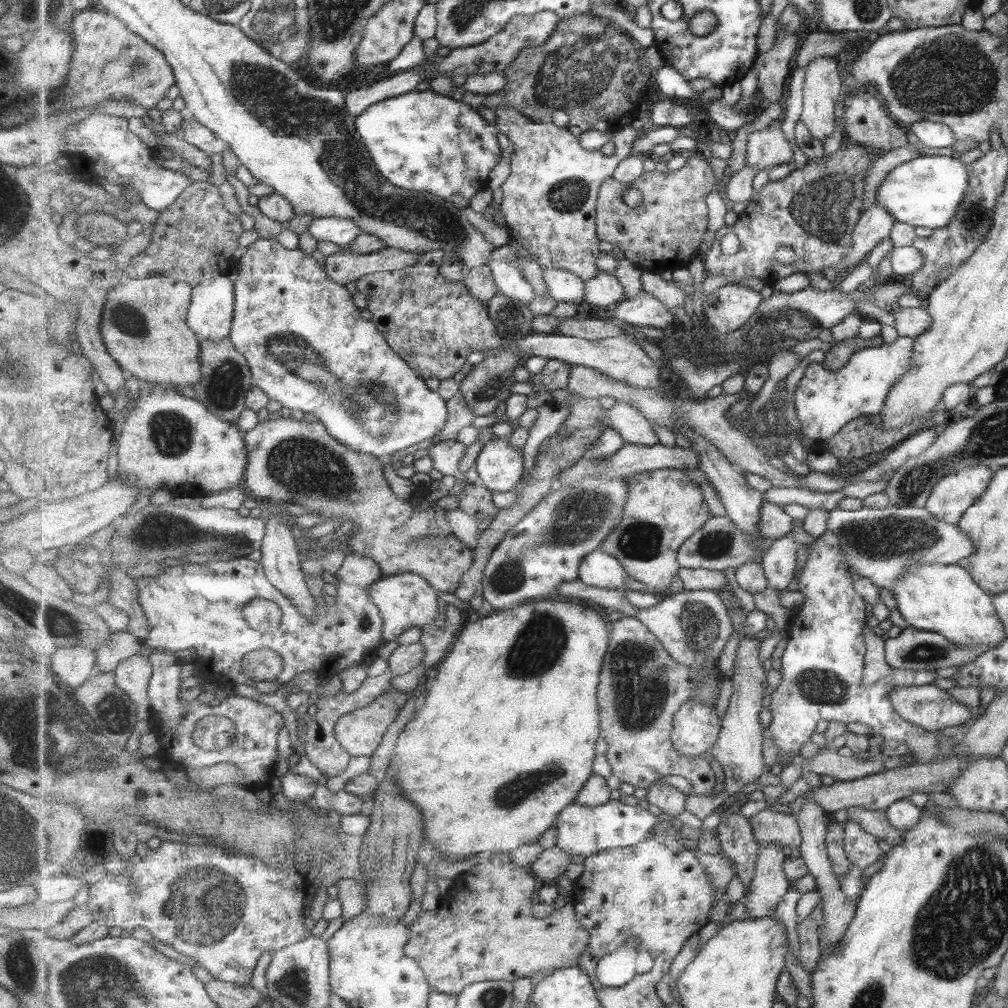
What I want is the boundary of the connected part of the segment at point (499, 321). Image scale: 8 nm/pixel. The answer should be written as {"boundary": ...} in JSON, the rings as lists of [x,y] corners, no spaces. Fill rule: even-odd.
{"boundary":[[[499,292],[488,302],[488,312],[495,321],[498,333],[508,341],[535,333],[533,323],[536,316],[528,304],[520,300]]]}

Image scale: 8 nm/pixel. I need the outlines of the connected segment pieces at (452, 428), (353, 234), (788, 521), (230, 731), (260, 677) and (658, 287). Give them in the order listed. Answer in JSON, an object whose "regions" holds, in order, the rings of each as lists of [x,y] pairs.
{"regions":[[[[462,393],[455,395],[447,401],[447,424],[440,434],[433,438],[435,445],[443,441],[451,440],[459,436],[461,428],[471,426],[475,420],[475,413],[467,406],[466,400]]],[[[313,218],[308,232],[323,242],[332,242],[343,248],[359,236],[359,226],[350,218]]],[[[764,501],[762,515],[758,524],[761,526],[760,536],[772,541],[790,534],[795,518],[785,508],[772,502]]],[[[207,715],[197,722],[192,737],[201,749],[217,752],[229,747],[236,734],[235,721],[223,715]]],[[[257,650],[249,652],[242,663],[245,675],[254,681],[277,681],[283,673],[284,659],[275,650]]],[[[643,271],[641,281],[643,281],[643,290],[653,293],[658,299],[669,305],[670,309],[683,307],[683,304],[687,304],[687,298],[690,298],[692,302],[692,295],[680,290],[677,282],[669,280],[667,275]]]]}

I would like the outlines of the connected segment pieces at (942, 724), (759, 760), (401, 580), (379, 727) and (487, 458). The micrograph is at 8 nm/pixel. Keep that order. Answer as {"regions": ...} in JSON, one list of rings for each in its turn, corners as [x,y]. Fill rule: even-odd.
{"regions":[[[[929,684],[895,688],[889,699],[902,718],[931,731],[961,725],[970,717],[965,705],[949,697],[945,690]]],[[[743,636],[739,640],[735,656],[735,674],[732,677],[734,692],[731,695],[729,707],[725,711],[722,719],[723,728],[720,732],[720,739],[717,740],[716,747],[713,748],[712,756],[725,768],[725,785],[727,792],[737,794],[741,792],[747,784],[757,782],[765,771],[769,770],[765,756],[763,737],[764,730],[761,720],[757,714],[761,712],[763,706],[763,686],[766,685],[765,675],[767,674],[765,662],[759,659],[760,642],[755,640],[755,636]]],[[[413,573],[383,574],[368,591],[384,618],[384,635],[381,645],[395,641],[397,636],[401,636],[405,630],[413,627],[422,629],[441,620],[439,618],[439,604],[437,604],[437,588],[421,575]]],[[[391,689],[387,694],[383,694],[376,698],[369,706],[354,710],[353,712],[344,714],[337,723],[336,737],[342,744],[343,749],[352,757],[371,757],[383,736],[387,734],[387,728],[397,720],[399,710],[405,706],[405,702],[409,700],[410,693],[399,692]]],[[[494,438],[483,446],[477,457],[479,482],[494,494],[508,495],[524,478],[524,451],[506,440]]]]}

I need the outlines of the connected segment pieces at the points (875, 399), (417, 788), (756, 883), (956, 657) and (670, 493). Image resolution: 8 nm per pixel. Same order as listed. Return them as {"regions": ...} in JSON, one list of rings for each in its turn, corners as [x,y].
{"regions":[[[[898,336],[892,343],[862,348],[851,354],[838,371],[826,369],[823,363],[810,363],[792,393],[800,423],[798,435],[827,446],[850,420],[879,414],[887,391],[912,366],[913,344],[914,339]]],[[[551,598],[524,602],[519,607],[498,611],[495,615],[478,619],[462,628],[451,652],[433,672],[413,718],[399,734],[390,761],[392,773],[405,796],[425,810],[422,813],[426,822],[426,840],[437,851],[439,860],[455,862],[487,850],[492,854],[509,854],[520,846],[536,843],[543,832],[556,824],[560,812],[576,802],[576,798],[594,775],[593,764],[597,756],[595,748],[597,740],[602,738],[597,688],[600,688],[601,672],[611,637],[611,625],[598,607],[591,604],[583,607],[575,602],[560,602]]],[[[779,844],[761,846],[751,890],[746,895],[746,908],[753,919],[774,914],[781,898],[791,889],[784,869],[787,856]]],[[[907,627],[901,629],[901,633],[896,638],[887,638],[884,641],[884,659],[890,668],[906,669],[913,671],[934,671],[938,668],[961,666],[961,664],[972,662],[985,649],[967,649],[961,645],[953,645],[941,634],[935,632],[917,631],[916,628]]],[[[666,468],[645,471],[626,477],[625,481],[628,481],[628,500],[624,504],[622,519],[608,534],[601,549],[620,560],[633,579],[649,586],[661,596],[670,596],[673,593],[667,589],[667,586],[675,576],[678,576],[682,567],[678,560],[680,548],[708,522],[709,506],[705,503],[699,483],[690,479],[686,470]]]]}

